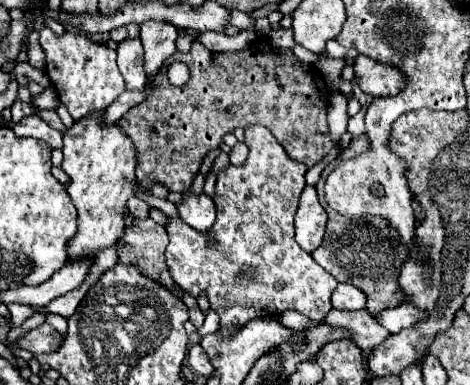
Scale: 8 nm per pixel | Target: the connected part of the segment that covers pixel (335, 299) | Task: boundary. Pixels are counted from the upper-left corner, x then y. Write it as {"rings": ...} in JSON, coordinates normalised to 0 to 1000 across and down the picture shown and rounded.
{"rings":[[[719,738],[706,764],[706,795],[715,805],[770,805],[779,800],[779,764],[749,738]]]}

